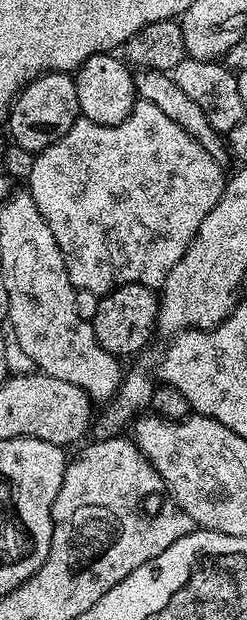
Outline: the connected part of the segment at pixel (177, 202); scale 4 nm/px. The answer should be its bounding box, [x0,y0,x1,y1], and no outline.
[25,101,225,296]

